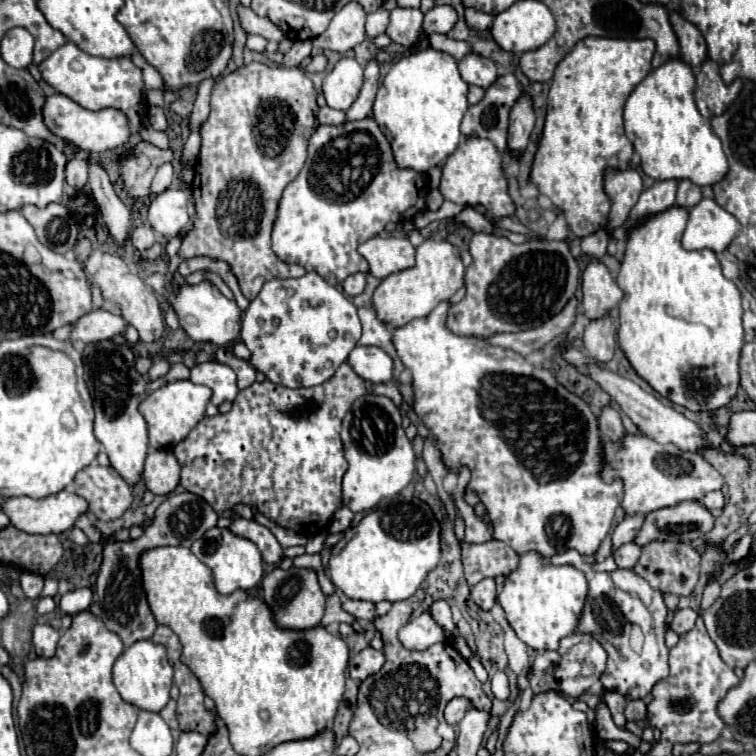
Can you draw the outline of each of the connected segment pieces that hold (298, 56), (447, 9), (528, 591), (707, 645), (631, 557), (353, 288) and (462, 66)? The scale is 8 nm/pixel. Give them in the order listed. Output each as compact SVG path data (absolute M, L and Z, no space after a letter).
M296 40L294 46L290 48L290 52L284 54L284 66L300 66L300 62L310 56L310 50L312 50L312 44L310 40Z
M434 6L430 12L426 12L424 30L448 34L456 26L456 22L458 22L458 14L452 6Z
M538 552L520 554L520 564L504 580L504 588L498 594L498 604L506 612L506 620L516 632L516 636L530 648L556 650L560 638L576 632L576 622L580 618L588 584L582 570L574 566L554 566L544 564Z
M702 618L696 626L680 636L680 642L670 650L670 676L658 682L652 690L654 700L648 704L648 720L652 728L660 728L662 736L656 746L674 746L688 742L714 742L724 730L724 720L718 716L718 704L730 688L738 686L734 670L726 666L716 644L706 632Z
M628 542L628 544L620 546L620 550L614 552L614 560L616 560L618 568L634 568L638 558L640 558L640 546L636 546L634 542Z
M356 272L356 274L350 274L344 282L342 282L342 288L348 296L358 296L364 292L364 286L366 286L366 274L364 272Z
M466 54L462 60L458 60L458 70L466 84L474 84L480 88L488 88L498 78L496 64L478 54Z

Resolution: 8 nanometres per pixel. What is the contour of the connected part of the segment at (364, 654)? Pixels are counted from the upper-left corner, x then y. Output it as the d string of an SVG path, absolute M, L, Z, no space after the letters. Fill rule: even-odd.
M368 646L350 660L348 672L350 672L350 678L354 680L366 680L368 676L376 674L382 666L384 666L384 654Z

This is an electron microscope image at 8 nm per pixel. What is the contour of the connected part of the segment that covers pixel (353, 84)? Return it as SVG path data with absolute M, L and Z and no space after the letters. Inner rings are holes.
M340 58L332 72L324 78L324 96L330 108L348 110L358 98L364 70L354 58Z

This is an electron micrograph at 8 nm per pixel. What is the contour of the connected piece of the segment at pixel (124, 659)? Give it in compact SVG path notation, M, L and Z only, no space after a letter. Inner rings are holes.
M152 640L134 642L130 648L126 648L112 668L112 678L120 696L140 710L160 712L170 700L172 666L166 658L166 648L160 644L154 644Z

